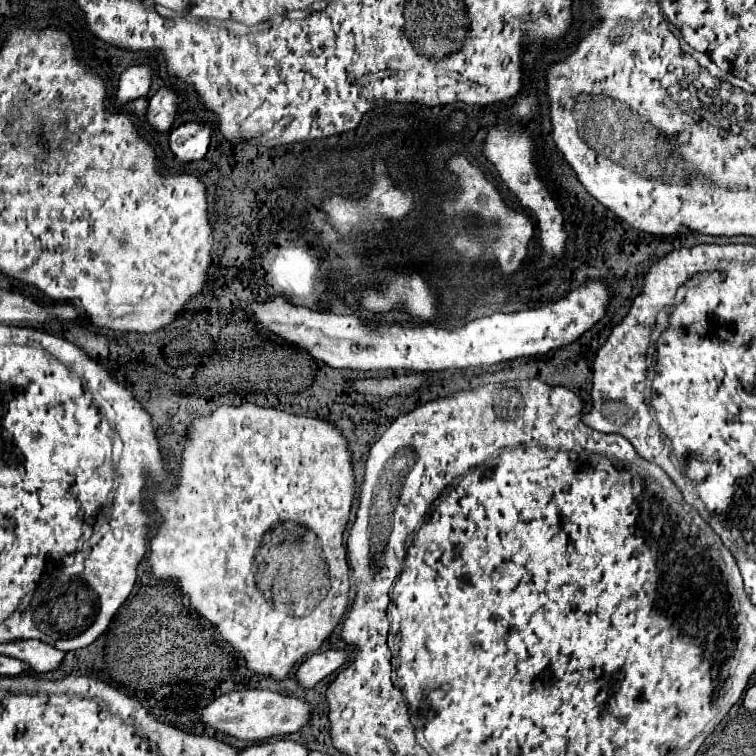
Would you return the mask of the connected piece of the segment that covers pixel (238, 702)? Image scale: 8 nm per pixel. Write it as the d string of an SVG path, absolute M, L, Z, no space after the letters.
M242 690L242 692L230 692L214 702L210 702L206 708L202 708L200 718L202 722L210 724L212 728L236 736L240 740L264 740L270 736L282 736L298 732L302 726L310 722L312 706L306 700L294 698L294 696L282 696L278 692L270 690Z

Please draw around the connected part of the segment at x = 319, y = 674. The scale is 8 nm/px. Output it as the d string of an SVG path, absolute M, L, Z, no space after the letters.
M326 650L318 652L306 658L306 662L296 670L296 678L302 686L312 688L316 682L320 682L324 676L338 670L342 664L346 664L352 658L352 650Z

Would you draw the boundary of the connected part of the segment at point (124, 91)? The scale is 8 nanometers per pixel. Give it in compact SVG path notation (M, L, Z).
M146 64L130 66L120 76L120 84L118 84L118 90L116 90L116 100L118 100L118 104L124 104L128 100L146 96L150 86L152 86L152 68L146 66Z

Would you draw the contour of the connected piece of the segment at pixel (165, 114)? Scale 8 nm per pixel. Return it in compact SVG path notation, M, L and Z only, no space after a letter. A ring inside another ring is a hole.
M162 86L152 98L150 98L150 106L148 106L148 122L160 130L160 132L168 132L174 116L178 112L178 94L172 88Z

